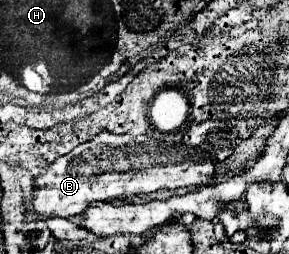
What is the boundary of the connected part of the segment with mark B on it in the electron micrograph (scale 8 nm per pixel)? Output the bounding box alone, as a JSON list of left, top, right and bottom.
[32,131,216,219]

